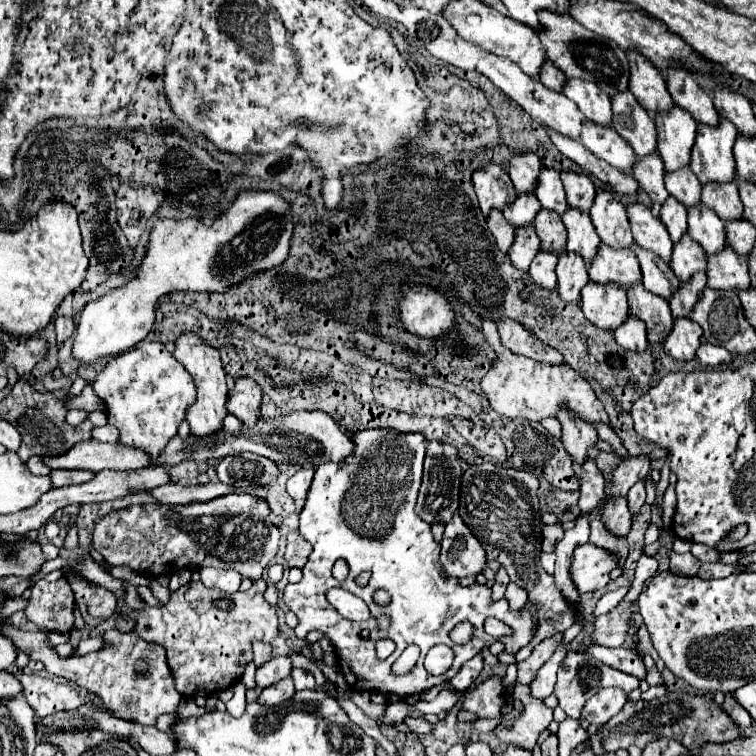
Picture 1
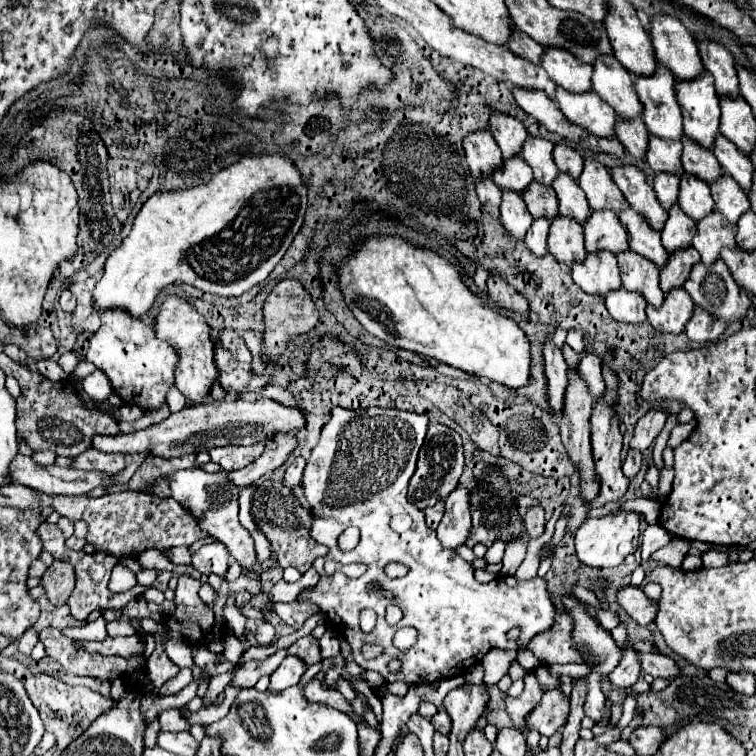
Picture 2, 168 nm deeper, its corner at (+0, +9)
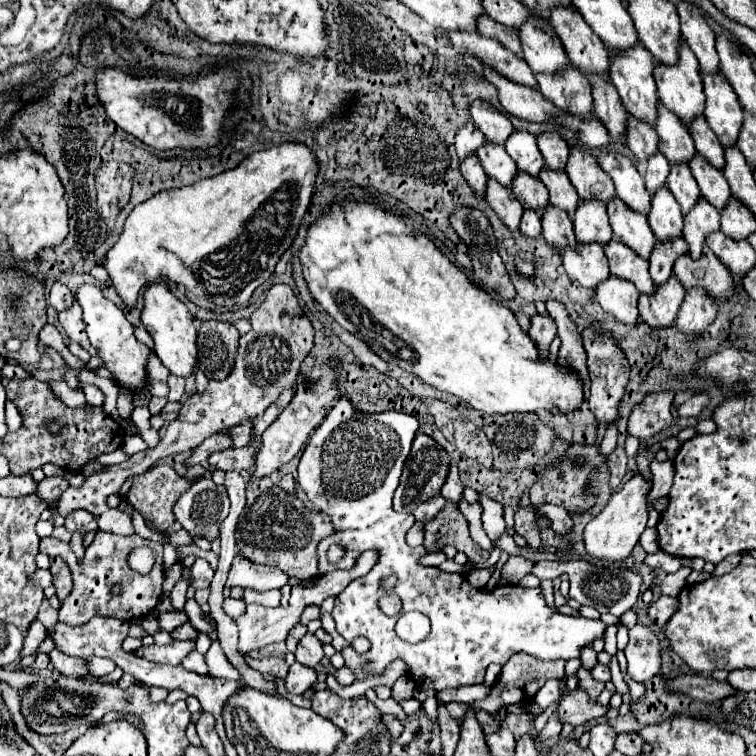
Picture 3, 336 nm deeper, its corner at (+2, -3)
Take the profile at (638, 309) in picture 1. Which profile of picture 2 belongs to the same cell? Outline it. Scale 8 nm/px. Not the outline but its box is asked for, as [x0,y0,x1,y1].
[616,250,664,306]

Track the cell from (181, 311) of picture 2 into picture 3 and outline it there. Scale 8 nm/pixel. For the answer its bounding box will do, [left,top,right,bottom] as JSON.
[140,284,198,378]

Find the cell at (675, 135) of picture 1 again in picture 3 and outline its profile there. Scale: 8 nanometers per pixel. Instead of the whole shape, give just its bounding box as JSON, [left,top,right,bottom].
[612,44,658,126]

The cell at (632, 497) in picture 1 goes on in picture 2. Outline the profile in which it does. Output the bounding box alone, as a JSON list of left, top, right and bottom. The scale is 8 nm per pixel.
[622,450,642,478]

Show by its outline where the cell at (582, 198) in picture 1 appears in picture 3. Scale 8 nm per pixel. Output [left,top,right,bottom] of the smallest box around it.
[538,132,570,172]

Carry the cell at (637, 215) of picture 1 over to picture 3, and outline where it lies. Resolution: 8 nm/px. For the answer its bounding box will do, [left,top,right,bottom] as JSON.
[598,154,650,214]

